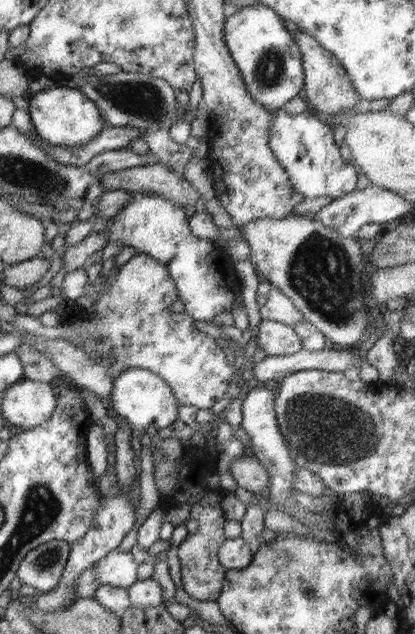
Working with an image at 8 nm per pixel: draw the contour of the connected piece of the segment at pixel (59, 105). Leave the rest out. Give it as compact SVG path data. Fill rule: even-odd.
M65 83L30 94L27 99L30 104L27 112L34 130L38 132L40 139L52 146L62 146L66 149L84 146L92 142L92 138L96 138L106 124L96 103L80 89L68 87Z

